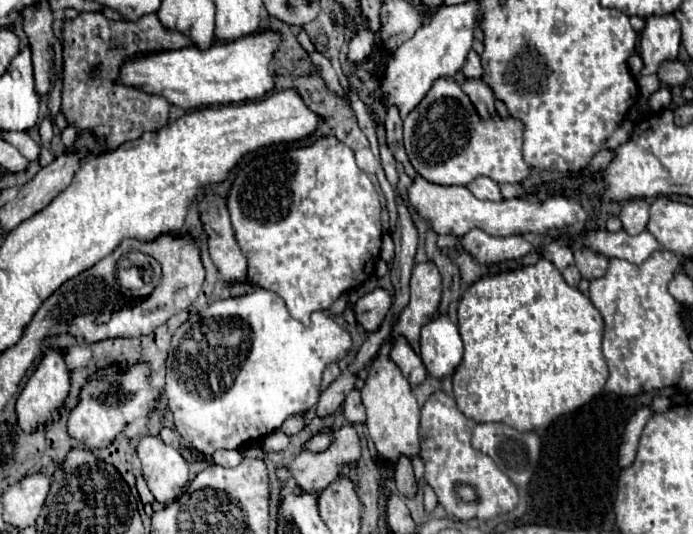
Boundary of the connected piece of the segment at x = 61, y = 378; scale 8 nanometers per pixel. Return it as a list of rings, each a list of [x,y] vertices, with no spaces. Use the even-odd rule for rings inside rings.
[[[48,349],[42,357],[42,361],[38,363],[38,367],[34,369],[34,373],[28,377],[24,389],[20,391],[18,399],[16,399],[16,415],[18,415],[18,425],[30,433],[34,431],[40,423],[50,421],[50,413],[60,409],[64,405],[64,399],[68,395],[70,389],[70,375],[68,375],[68,367],[62,359],[62,355],[54,349]]]

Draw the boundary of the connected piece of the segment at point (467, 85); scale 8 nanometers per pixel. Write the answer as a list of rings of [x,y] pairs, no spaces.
[[[464,79],[462,91],[472,99],[480,117],[486,119],[486,117],[494,115],[494,111],[496,111],[494,109],[494,93],[484,79]]]

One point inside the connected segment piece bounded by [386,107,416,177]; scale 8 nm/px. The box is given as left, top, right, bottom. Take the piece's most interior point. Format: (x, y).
(393, 122)

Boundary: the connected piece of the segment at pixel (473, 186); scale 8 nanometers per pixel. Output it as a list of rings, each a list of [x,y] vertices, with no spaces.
[[[478,177],[476,181],[472,181],[468,185],[468,189],[472,191],[472,195],[476,199],[488,199],[488,201],[502,201],[502,195],[500,195],[500,187],[498,183],[494,183],[492,179],[488,177]]]

